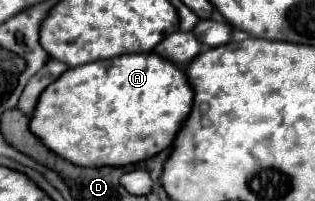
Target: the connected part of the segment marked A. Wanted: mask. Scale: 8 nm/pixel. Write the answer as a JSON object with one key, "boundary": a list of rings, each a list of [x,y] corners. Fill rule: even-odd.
{"boundary":[[[133,53],[119,55],[113,59],[103,59],[87,63],[81,67],[67,69],[59,81],[53,81],[39,97],[37,109],[31,117],[31,131],[59,157],[71,159],[81,167],[101,167],[101,165],[129,165],[145,161],[163,149],[169,149],[191,113],[193,89],[187,81],[185,71],[171,65],[171,61],[159,57],[157,53]]]}

